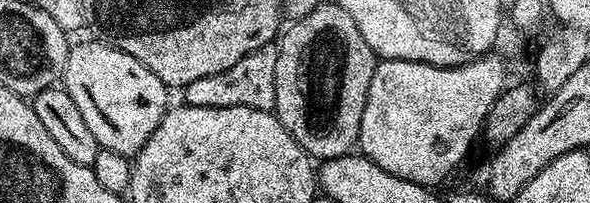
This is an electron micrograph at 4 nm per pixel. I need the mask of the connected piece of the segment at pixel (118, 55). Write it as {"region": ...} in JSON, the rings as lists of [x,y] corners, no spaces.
{"region":[[[99,39],[83,41],[80,45],[72,44],[70,46],[61,84],[64,89],[69,91],[69,95],[73,95],[73,103],[77,103],[77,108],[81,110],[89,131],[93,131],[93,135],[97,135],[99,146],[118,153],[128,155],[138,153],[140,147],[149,139],[149,135],[153,135],[153,131],[157,131],[157,123],[161,123],[161,119],[169,108],[168,86],[163,85],[161,79],[157,79],[157,75],[153,75],[153,71],[149,71],[149,67],[145,67],[140,61],[133,59],[133,55]]]}

